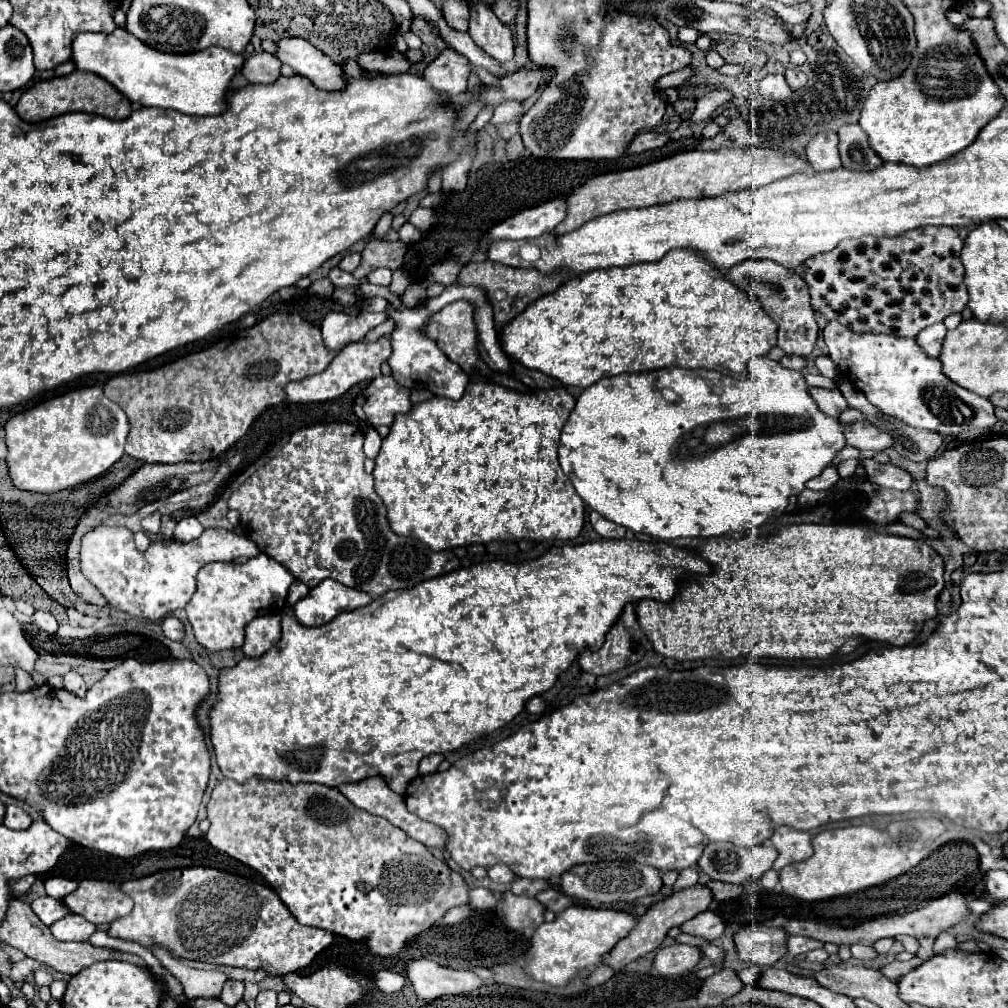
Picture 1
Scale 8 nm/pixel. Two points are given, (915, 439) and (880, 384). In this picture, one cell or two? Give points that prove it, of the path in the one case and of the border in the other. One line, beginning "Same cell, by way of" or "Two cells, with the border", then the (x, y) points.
Two cells, with the border (853, 383), (867, 397), (867, 400), (873, 406), (876, 406), (880, 413), (888, 414), (888, 417), (898, 418), (909, 426), (938, 432), (943, 436)

